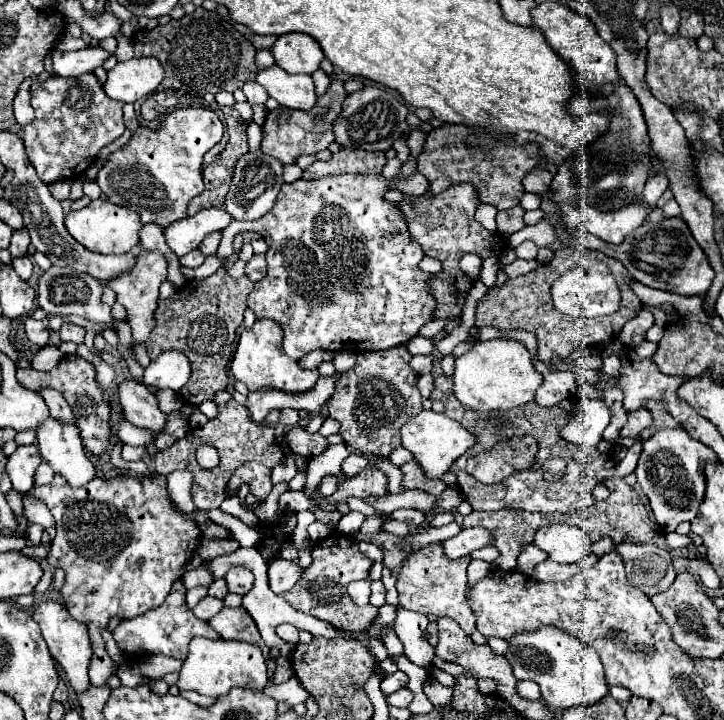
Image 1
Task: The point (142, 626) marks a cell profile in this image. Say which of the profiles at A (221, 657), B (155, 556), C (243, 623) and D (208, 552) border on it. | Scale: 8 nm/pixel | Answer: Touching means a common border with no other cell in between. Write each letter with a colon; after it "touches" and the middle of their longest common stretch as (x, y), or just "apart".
A: touches (197, 637)
B: touches (154, 608)
C: touches (213, 629)
D: apart

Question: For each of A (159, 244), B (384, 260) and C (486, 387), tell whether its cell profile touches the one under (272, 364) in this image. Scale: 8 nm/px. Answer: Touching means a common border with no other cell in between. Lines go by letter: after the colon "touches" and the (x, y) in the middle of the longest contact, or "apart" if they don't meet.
A: apart
B: touches (282, 337)
C: apart

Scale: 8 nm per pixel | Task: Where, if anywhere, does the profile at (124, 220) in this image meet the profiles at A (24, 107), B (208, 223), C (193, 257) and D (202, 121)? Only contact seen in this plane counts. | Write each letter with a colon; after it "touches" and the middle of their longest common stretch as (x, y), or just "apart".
A: apart
B: apart
C: apart
D: touches (126, 209)

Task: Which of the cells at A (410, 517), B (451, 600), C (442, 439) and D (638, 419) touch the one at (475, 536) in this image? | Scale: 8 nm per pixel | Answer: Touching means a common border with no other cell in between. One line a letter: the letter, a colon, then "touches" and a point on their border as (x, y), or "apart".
A: apart
B: touches (450, 558)
C: apart
D: apart

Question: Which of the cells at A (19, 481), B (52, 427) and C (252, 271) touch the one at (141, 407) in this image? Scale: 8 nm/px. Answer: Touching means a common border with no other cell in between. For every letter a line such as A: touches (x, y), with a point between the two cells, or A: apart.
A: apart
B: apart
C: apart

